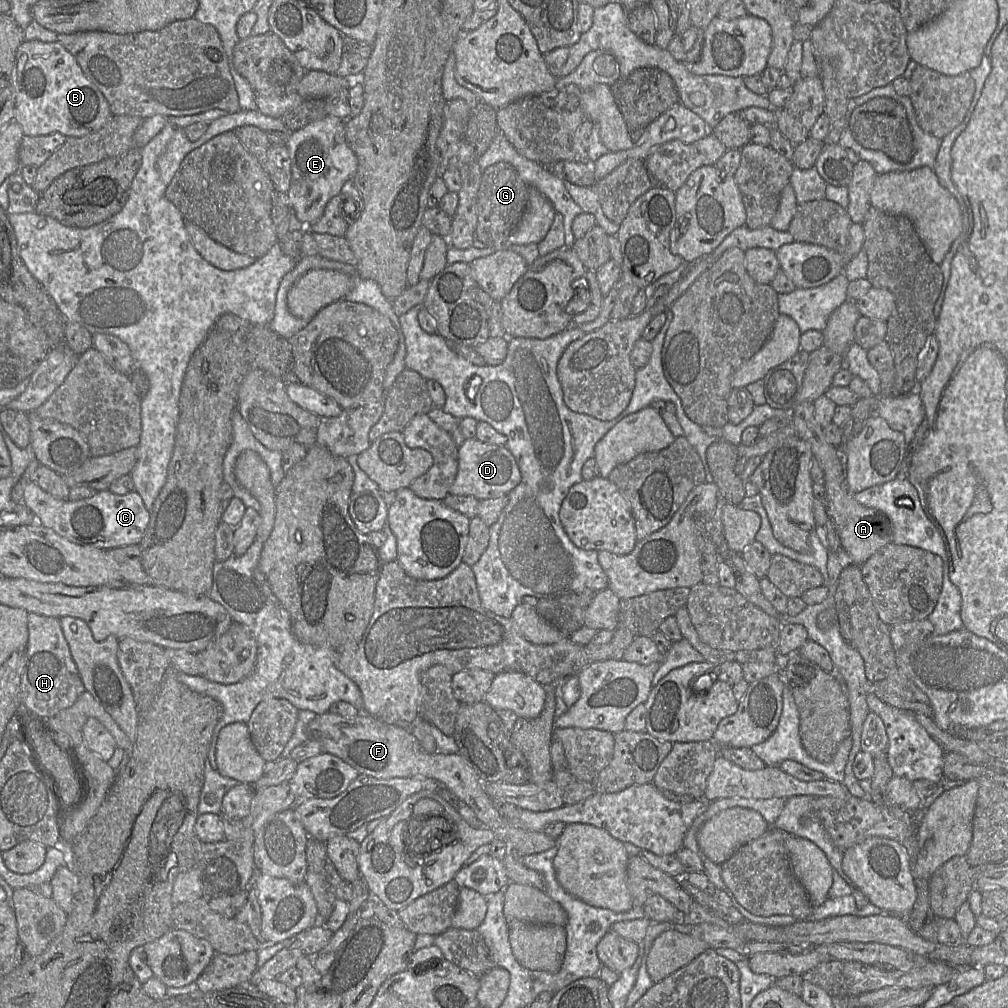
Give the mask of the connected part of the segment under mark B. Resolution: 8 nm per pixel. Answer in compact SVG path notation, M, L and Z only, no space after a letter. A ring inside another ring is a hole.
M25 40L16 53L11 86L14 90L14 119L25 136L59 132L66 137L82 137L101 129L113 115L103 94L85 76L74 56L59 41L46 43Z

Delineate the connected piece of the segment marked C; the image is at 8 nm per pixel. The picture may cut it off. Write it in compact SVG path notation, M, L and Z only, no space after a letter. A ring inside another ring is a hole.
M29 482L24 488L23 503L36 516L38 524L52 529L73 543L103 550L139 545L150 520L150 511L136 491L118 495L103 490L89 498L71 501L57 499L36 483Z

